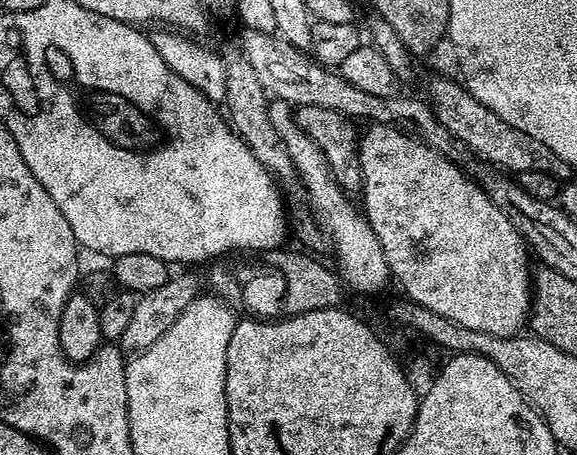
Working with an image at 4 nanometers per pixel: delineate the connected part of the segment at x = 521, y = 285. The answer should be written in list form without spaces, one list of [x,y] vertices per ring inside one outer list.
[[[373,123],[371,126],[372,128],[368,128],[365,132],[362,132],[362,135],[359,137],[358,140],[358,147],[360,150],[360,165],[362,166],[362,178],[364,179],[364,186],[362,189],[362,197],[364,196],[364,208],[362,207],[363,215],[366,217],[369,226],[372,228],[374,234],[378,238],[378,242],[381,243],[381,250],[383,250],[386,258],[386,262],[388,263],[388,271],[394,277],[395,283],[396,280],[398,283],[404,287],[404,292],[409,301],[414,304],[421,304],[426,310],[430,310],[434,315],[441,316],[446,320],[452,320],[453,323],[457,324],[458,326],[462,326],[463,328],[469,328],[470,330],[476,330],[478,332],[485,332],[486,334],[490,334],[491,336],[514,336],[517,335],[521,330],[520,327],[525,327],[526,321],[529,319],[530,316],[530,309],[532,306],[532,277],[533,273],[530,271],[528,272],[528,256],[530,260],[530,249],[527,244],[524,243],[524,240],[520,236],[520,232],[516,229],[516,227],[512,224],[512,219],[509,218],[508,213],[504,212],[503,209],[499,208],[491,198],[484,193],[483,188],[480,187],[479,184],[476,183],[475,180],[469,178],[461,169],[457,168],[455,164],[452,163],[448,157],[443,156],[440,152],[436,152],[433,148],[428,147],[427,144],[403,133],[399,132],[396,128],[389,128],[386,124],[378,124]]]

